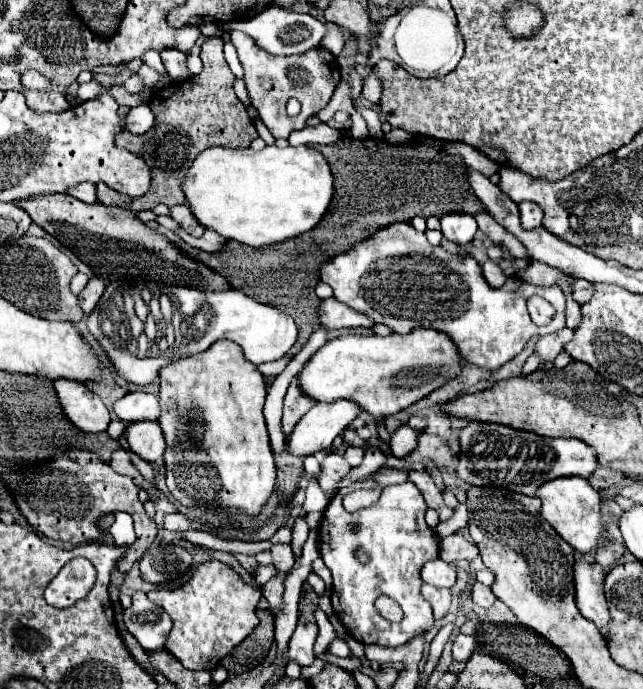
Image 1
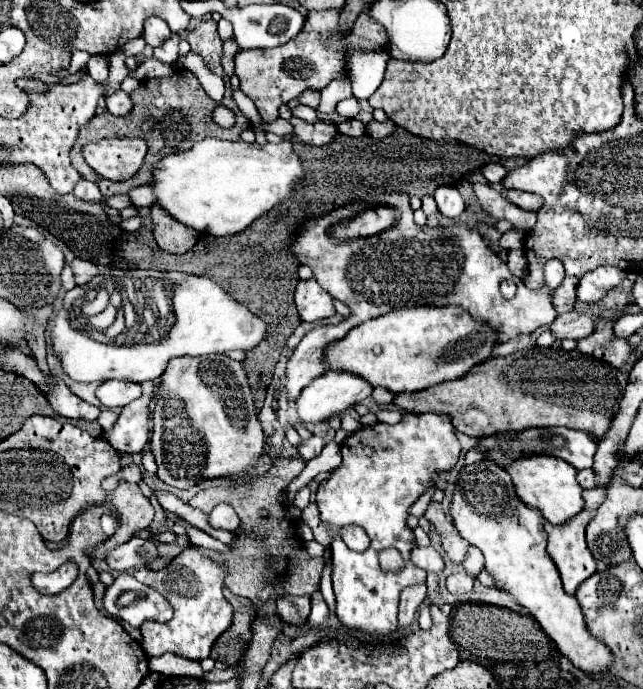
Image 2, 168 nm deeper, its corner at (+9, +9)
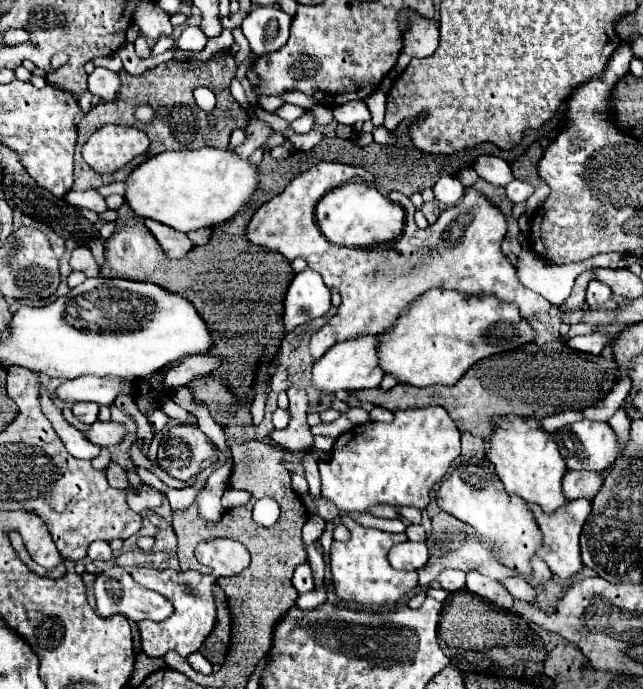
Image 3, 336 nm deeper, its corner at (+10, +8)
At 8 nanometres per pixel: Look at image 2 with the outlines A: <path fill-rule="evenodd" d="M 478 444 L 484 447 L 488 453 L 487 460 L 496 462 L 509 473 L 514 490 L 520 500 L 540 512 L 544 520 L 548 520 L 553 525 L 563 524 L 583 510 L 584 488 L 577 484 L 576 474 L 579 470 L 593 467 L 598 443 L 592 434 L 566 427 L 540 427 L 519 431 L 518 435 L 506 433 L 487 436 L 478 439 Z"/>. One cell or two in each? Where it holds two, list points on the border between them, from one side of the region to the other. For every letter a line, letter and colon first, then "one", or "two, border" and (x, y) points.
A: two, border (506, 468), (516, 457), (545, 453), (564, 459), (577, 470)

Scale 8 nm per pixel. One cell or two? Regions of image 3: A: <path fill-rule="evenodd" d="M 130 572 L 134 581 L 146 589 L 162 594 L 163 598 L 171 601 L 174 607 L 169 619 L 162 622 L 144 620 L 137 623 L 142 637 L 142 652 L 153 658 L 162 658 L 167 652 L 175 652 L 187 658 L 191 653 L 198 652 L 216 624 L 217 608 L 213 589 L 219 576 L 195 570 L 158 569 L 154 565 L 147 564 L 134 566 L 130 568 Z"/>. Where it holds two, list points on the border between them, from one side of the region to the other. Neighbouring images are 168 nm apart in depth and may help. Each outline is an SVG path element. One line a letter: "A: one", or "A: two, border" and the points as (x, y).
A: one

